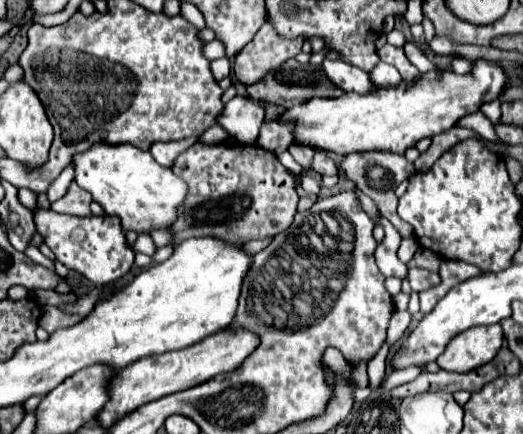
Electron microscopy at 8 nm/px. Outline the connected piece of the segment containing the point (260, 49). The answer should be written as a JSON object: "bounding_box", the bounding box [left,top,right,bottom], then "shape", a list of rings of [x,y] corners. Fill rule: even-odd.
{"bounding_box":[233,21,303,83],"shape":[[[267,21],[235,57],[233,71],[241,83],[255,83],[261,79],[261,75],[265,75],[265,71],[279,67],[287,59],[301,53],[301,45],[303,39],[281,39],[273,31],[273,25]]]}

